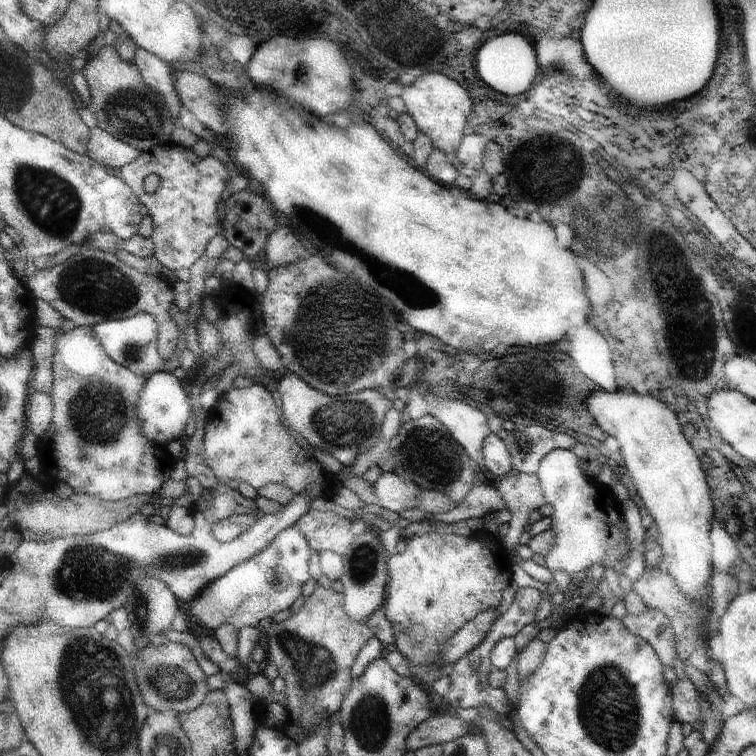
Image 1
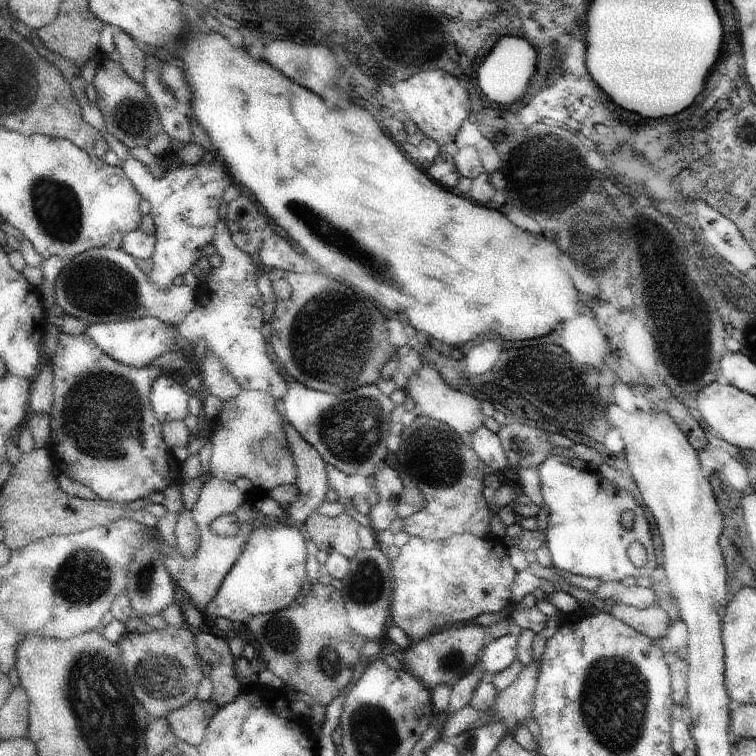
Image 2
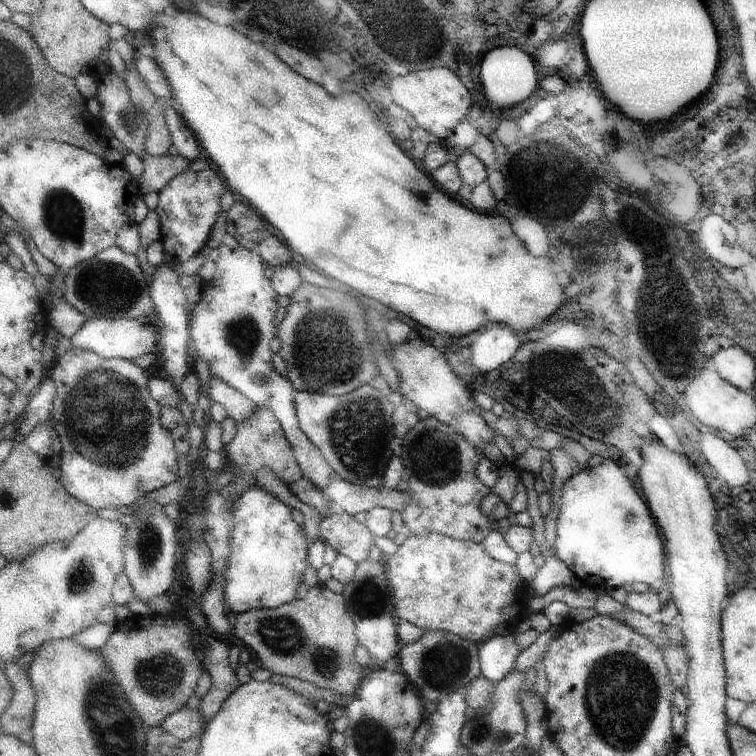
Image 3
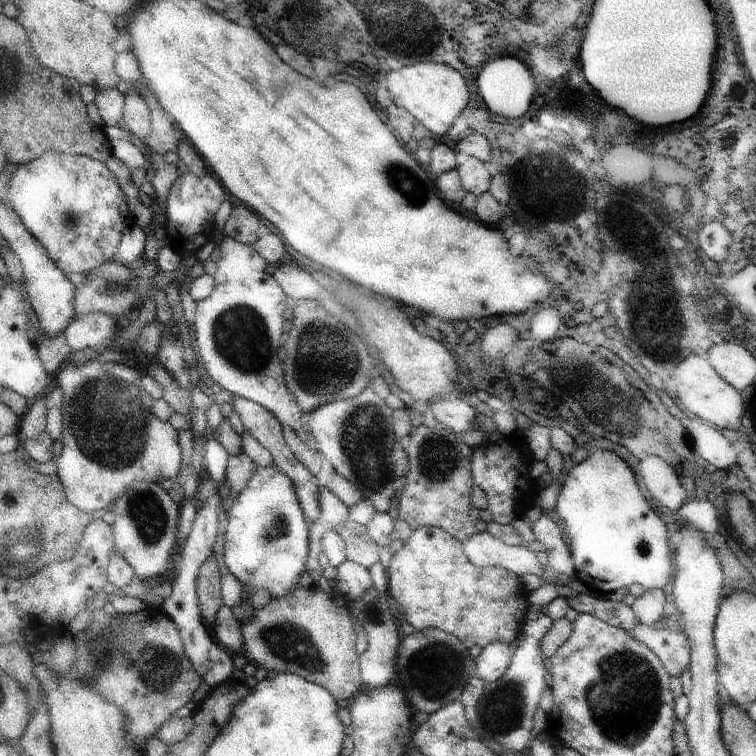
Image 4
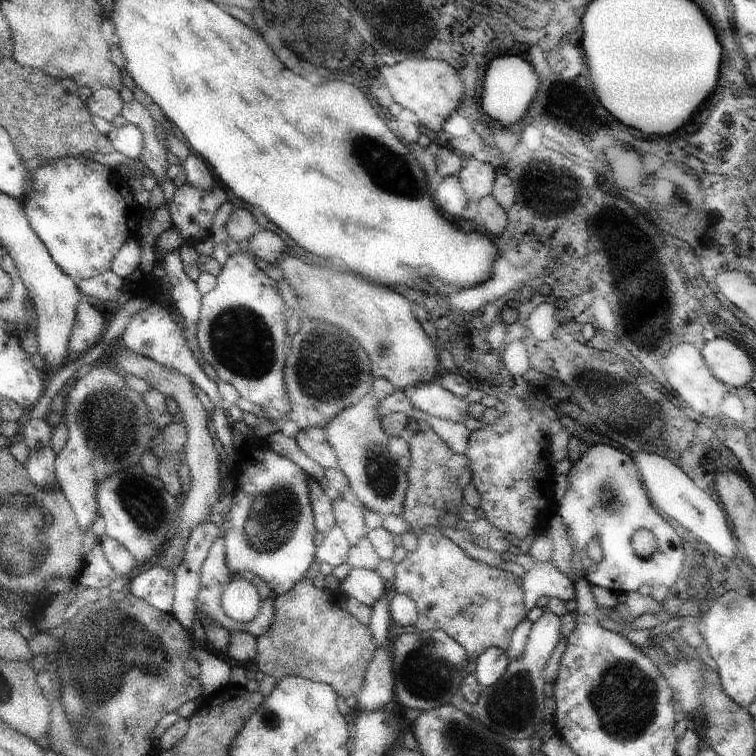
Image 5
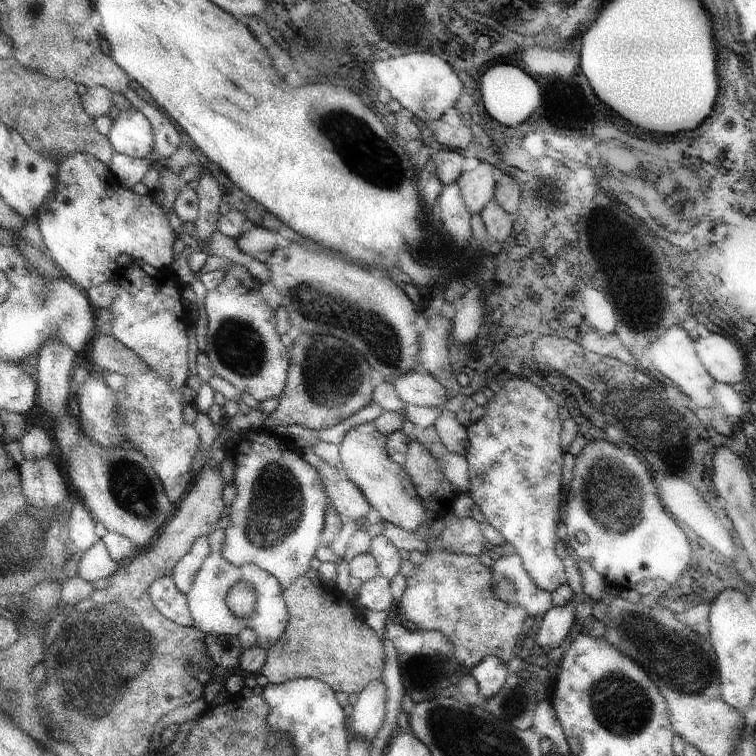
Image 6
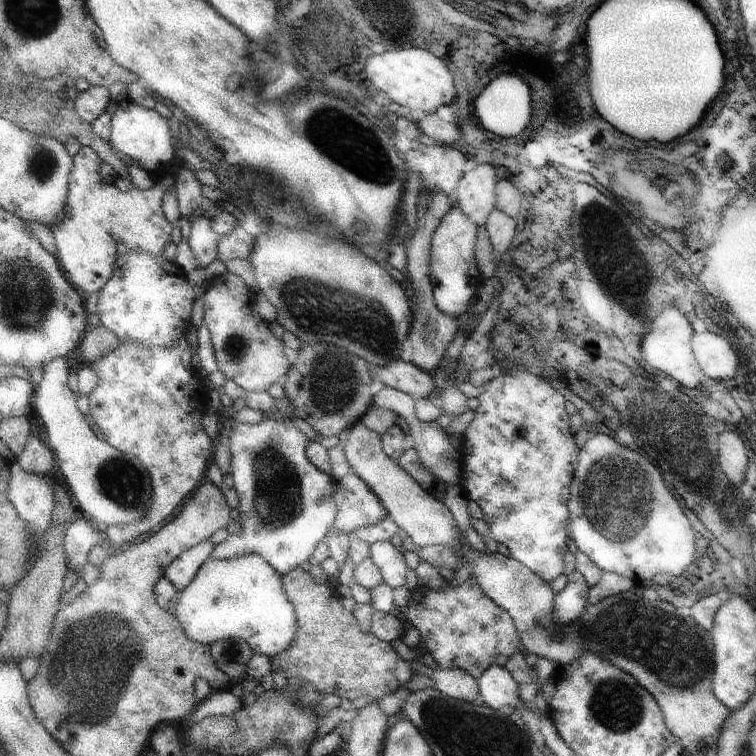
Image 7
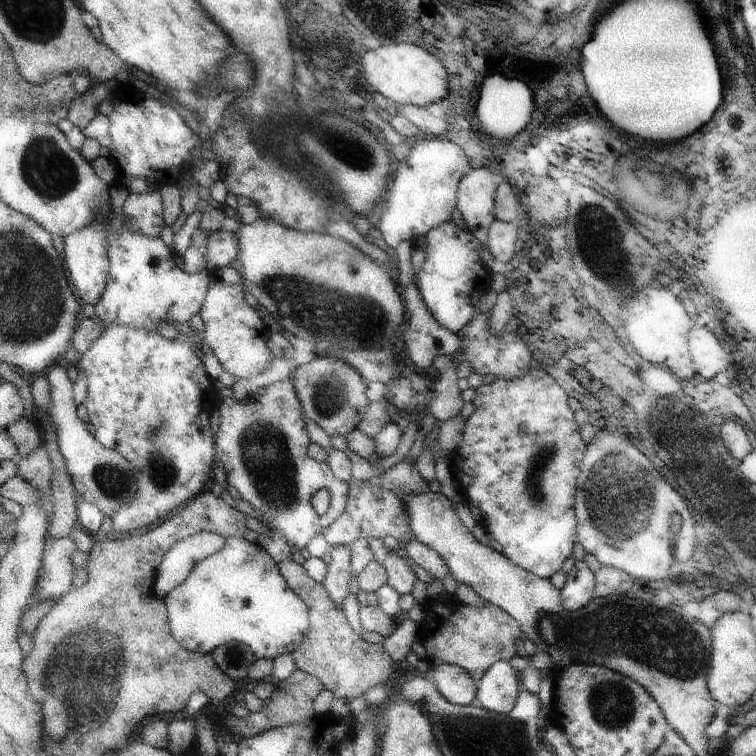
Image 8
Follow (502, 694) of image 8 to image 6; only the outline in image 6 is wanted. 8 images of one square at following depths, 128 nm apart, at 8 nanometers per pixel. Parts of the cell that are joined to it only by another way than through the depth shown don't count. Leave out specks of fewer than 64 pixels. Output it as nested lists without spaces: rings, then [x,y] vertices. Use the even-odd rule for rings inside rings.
[[[495,655],[484,658],[481,664],[474,666],[470,673],[480,686],[482,695],[486,699],[495,696],[507,682],[510,674],[508,663]]]

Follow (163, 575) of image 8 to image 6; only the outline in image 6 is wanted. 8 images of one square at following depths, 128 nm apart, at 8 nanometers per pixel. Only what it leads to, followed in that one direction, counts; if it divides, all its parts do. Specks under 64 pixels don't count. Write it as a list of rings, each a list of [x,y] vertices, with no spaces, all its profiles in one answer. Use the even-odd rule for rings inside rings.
[[[207,535],[200,536],[194,542],[191,552],[185,558],[182,558],[181,562],[175,567],[171,576],[182,593],[187,595],[193,588],[197,573],[201,570],[210,552],[210,538]]]

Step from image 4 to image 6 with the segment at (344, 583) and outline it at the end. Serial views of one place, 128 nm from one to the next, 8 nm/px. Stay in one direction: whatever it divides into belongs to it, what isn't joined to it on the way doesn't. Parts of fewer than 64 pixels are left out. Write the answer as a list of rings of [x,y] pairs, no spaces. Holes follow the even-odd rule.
[[[381,574],[362,583],[357,599],[363,608],[371,610],[389,610],[391,606],[398,605],[391,590],[390,578]]]

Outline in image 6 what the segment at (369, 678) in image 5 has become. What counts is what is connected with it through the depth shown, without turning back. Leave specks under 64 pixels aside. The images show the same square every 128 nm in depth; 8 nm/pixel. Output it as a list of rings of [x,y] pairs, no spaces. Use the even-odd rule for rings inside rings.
[[[384,681],[372,682],[361,694],[358,694],[356,703],[352,706],[349,718],[351,730],[357,735],[365,736],[372,747],[374,738],[385,722],[388,701],[388,688]]]

